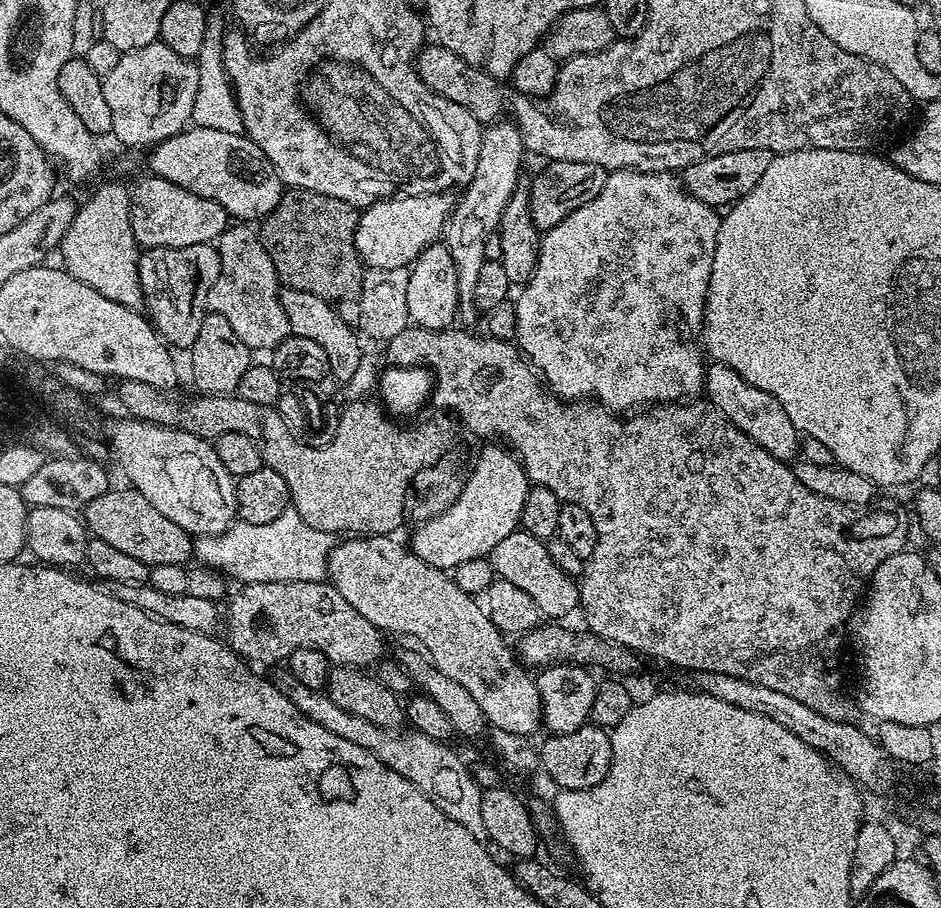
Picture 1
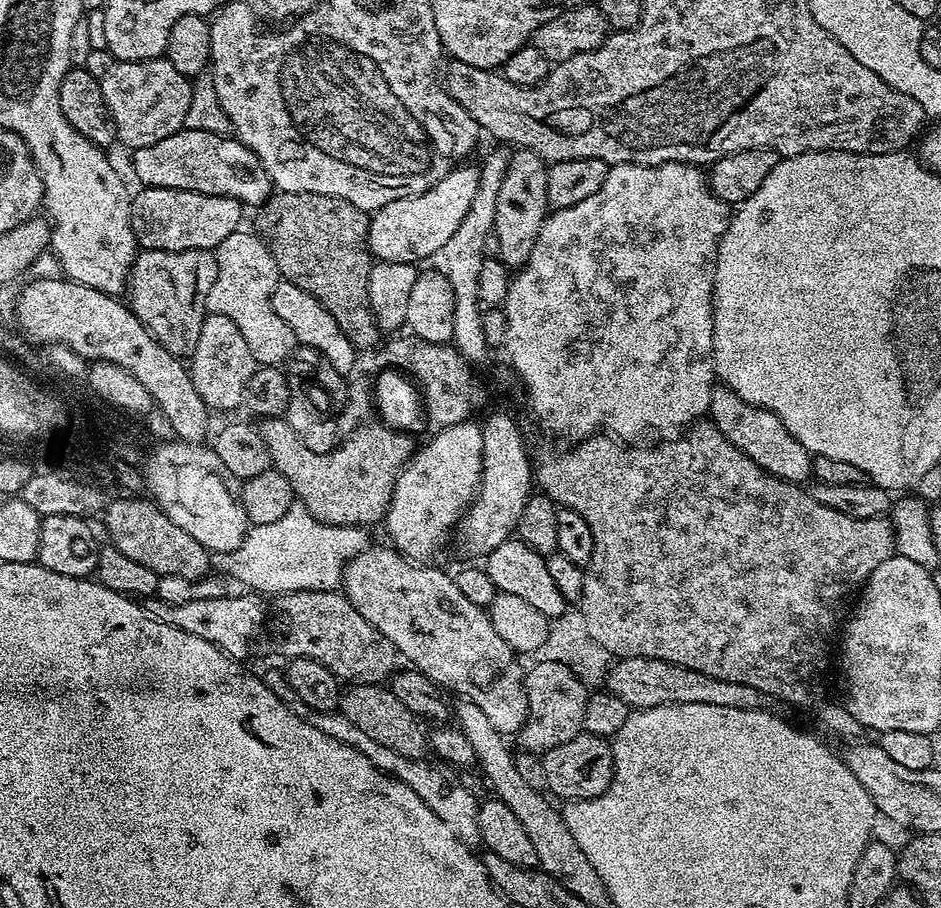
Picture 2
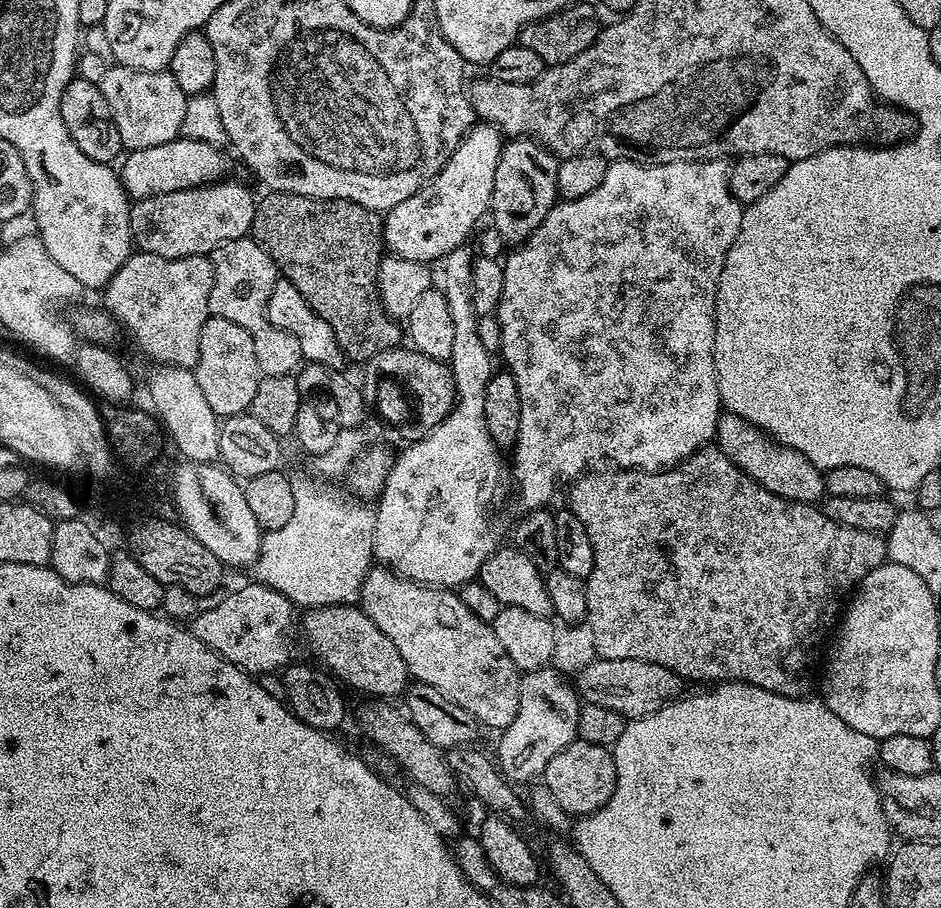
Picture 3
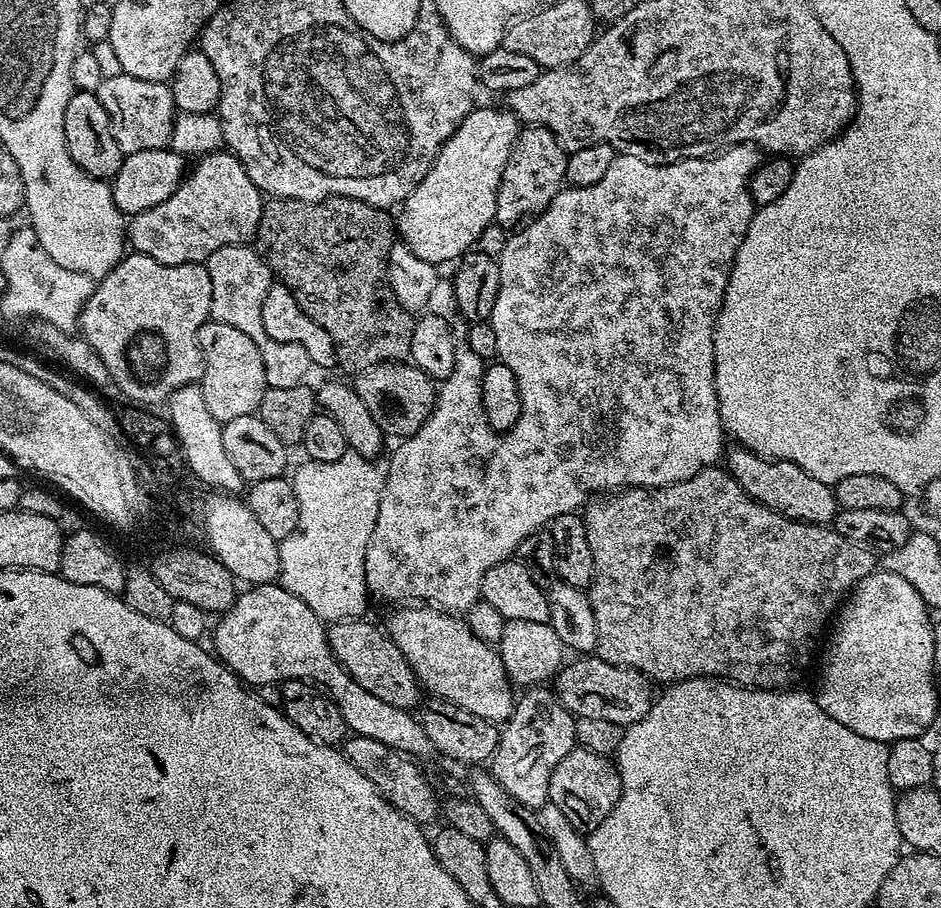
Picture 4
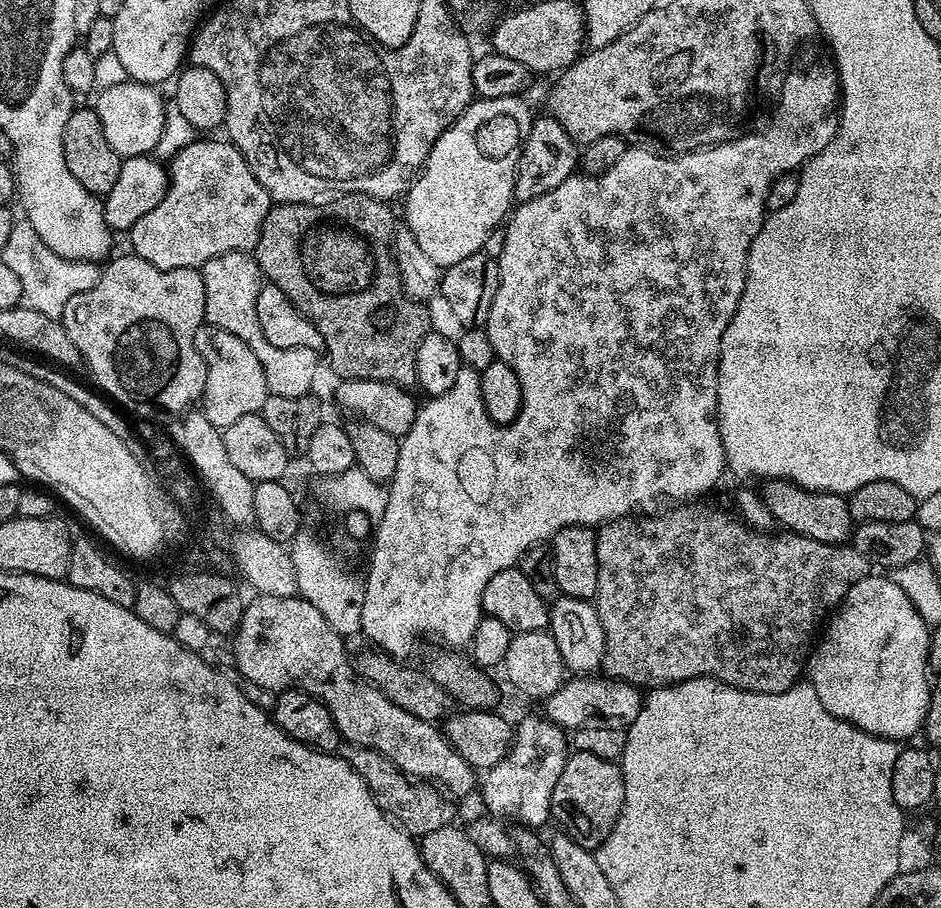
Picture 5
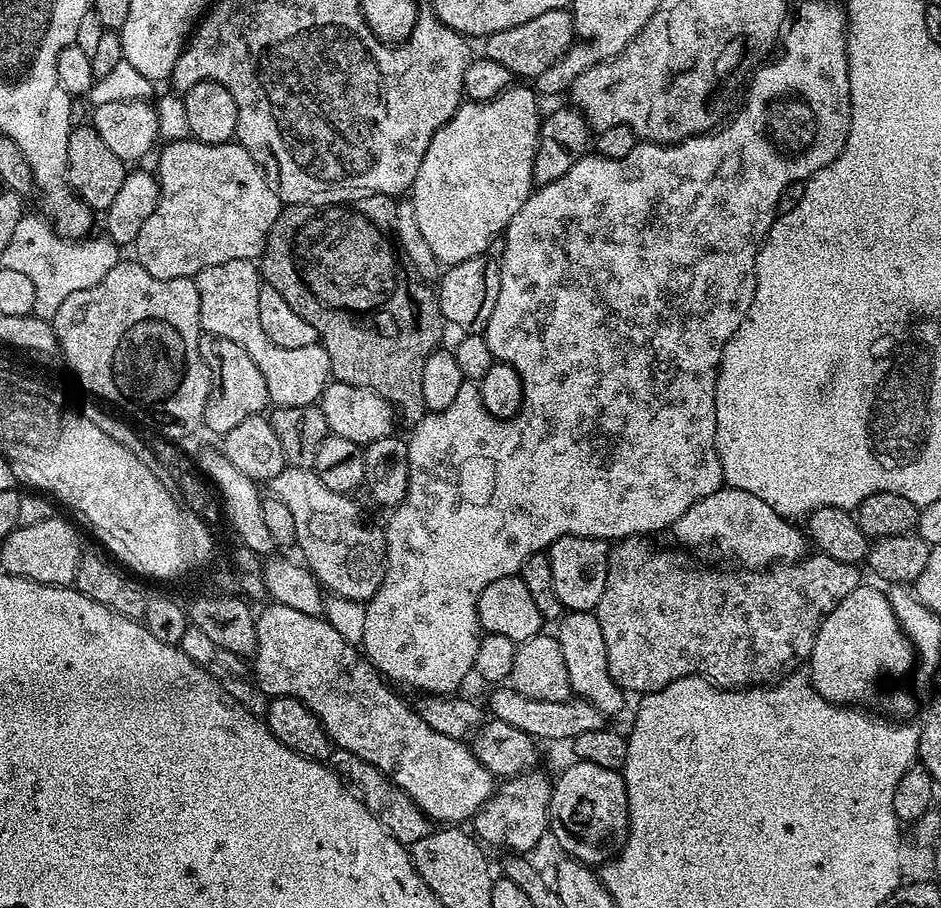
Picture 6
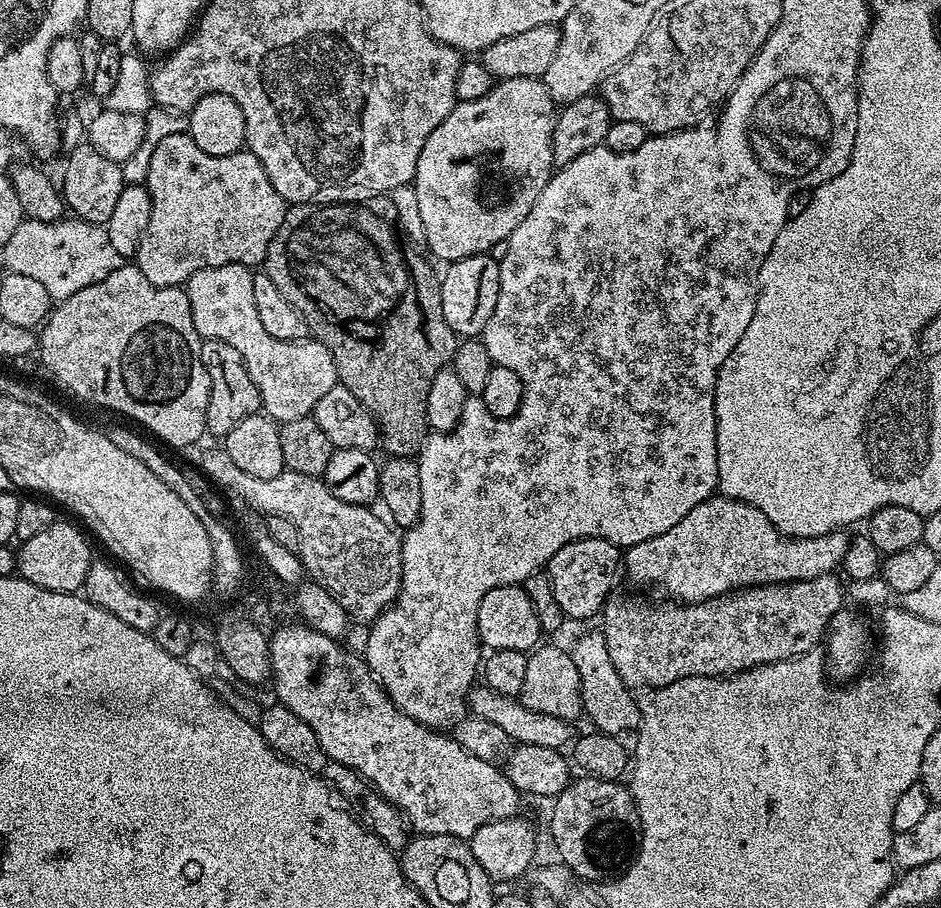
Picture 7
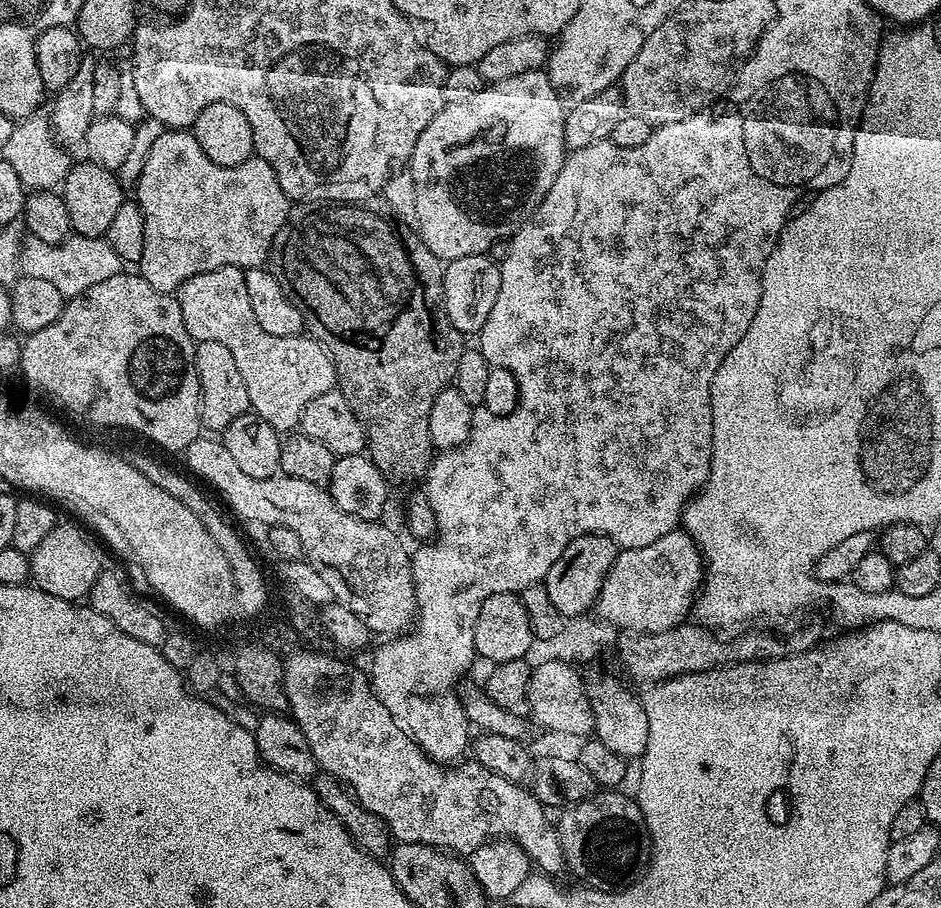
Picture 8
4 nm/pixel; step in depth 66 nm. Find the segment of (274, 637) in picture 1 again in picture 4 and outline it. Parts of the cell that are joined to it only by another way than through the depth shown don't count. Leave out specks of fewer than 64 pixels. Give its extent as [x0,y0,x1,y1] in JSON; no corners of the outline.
[328,618,422,709]

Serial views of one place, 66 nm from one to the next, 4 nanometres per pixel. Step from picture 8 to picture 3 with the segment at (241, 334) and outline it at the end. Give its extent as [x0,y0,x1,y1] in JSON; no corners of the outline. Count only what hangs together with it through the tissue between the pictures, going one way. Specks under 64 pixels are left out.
[209,236,304,376]

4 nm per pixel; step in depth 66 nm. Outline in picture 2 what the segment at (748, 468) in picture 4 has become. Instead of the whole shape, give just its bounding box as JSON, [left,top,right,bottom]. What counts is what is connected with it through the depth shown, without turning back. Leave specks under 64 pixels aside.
[708,386,812,485]

